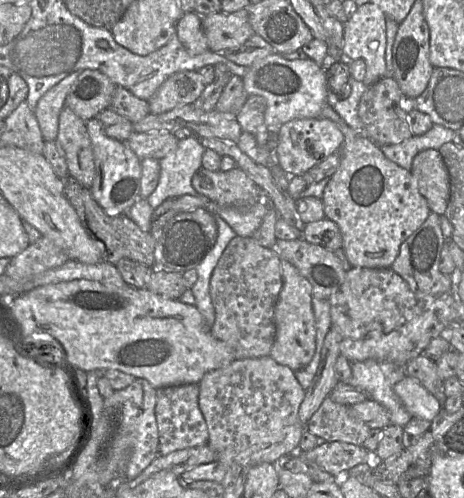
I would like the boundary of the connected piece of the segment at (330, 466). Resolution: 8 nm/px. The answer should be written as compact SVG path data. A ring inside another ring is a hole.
M338 441L323 442L308 452L295 452L293 455L303 455L336 479L342 479L349 469L367 463L368 460L377 464L383 462L376 452L367 451L363 446Z

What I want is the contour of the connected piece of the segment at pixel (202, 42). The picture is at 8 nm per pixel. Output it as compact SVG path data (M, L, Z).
M194 11L186 12L176 25L178 39L190 55L198 55L209 50L202 18Z

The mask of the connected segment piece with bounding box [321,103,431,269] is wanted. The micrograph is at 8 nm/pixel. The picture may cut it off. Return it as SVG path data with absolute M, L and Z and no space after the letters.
M329 103L323 107L321 117L335 122L344 135L340 164L323 192L325 218L338 226L343 240L342 250L352 267L388 269L397 258L401 244L430 215L428 203L419 193L412 173L386 158L380 147L361 131L349 127Z

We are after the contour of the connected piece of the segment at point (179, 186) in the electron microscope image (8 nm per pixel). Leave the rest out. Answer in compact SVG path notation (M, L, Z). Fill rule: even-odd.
M191 135L179 140L176 150L159 159L159 182L147 198L153 209L168 198L178 198L185 194L200 195L191 181L193 174L202 167L205 149L199 138Z

